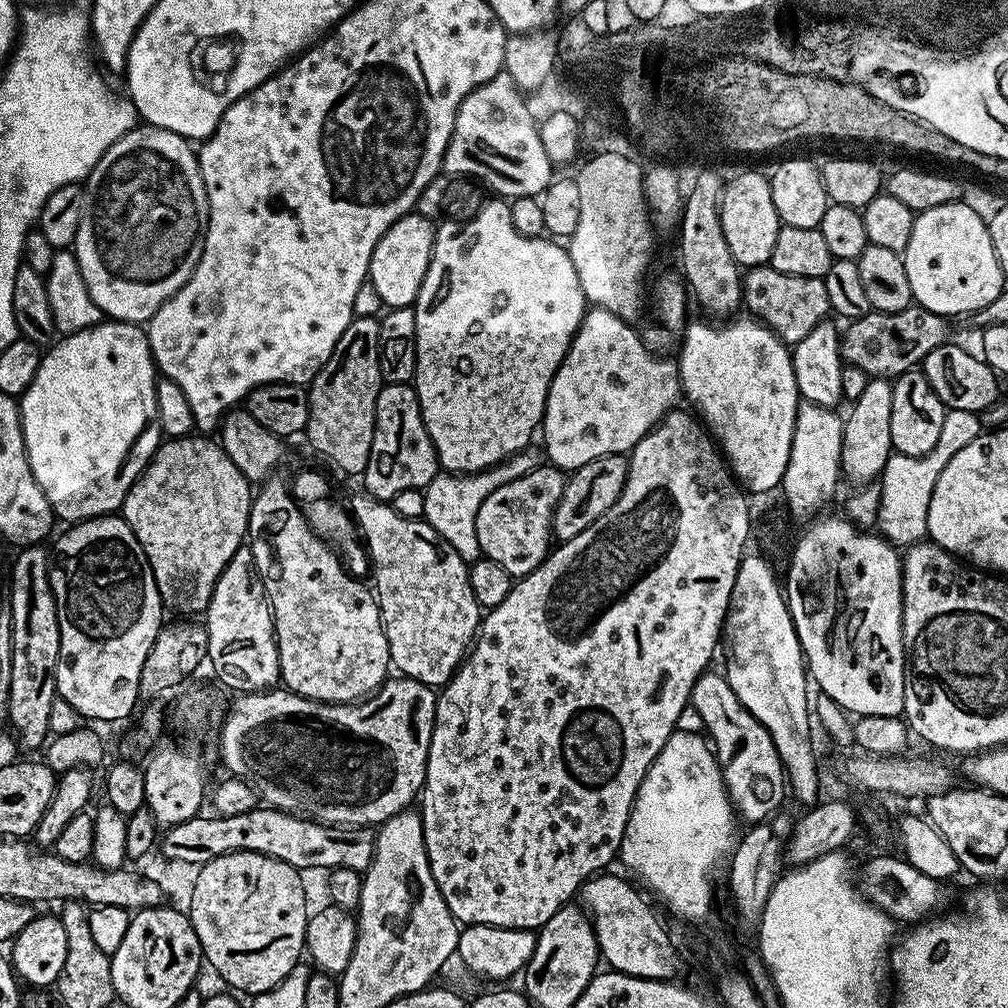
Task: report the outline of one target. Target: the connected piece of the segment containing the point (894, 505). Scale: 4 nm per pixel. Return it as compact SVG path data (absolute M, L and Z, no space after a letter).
M947 409L941 433L929 454L910 456L891 453L880 475L881 500L876 528L893 547L909 548L927 537L930 499L938 476L963 446L969 445L981 435L984 426L980 420L981 417L972 411Z

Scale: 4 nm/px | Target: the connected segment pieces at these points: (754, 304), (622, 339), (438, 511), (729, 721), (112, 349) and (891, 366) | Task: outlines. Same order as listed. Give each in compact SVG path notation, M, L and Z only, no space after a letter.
M761 266L747 269L743 273L742 279L744 282L743 307L745 309L749 308L752 311L749 313L755 319L767 326L777 338L789 346L802 342L802 338L806 338L806 334L810 334L810 330L814 330L814 326L821 324L829 315L826 286L821 278L798 278L794 274L782 274L771 266Z
M595 306L589 307L587 311L584 313L584 317L582 318L582 322L578 326L578 330L574 334L574 338L570 342L570 350L566 354L566 358L560 363L558 366L558 370L554 374L554 378L552 379L552 385L550 386L550 390L548 391L548 401L546 402L546 406L544 407L544 418L542 421L542 436L544 432L544 448L543 451L546 453L548 451L548 456L553 465L561 470L575 470L583 466L586 462L594 462L594 458L602 458L603 456L618 456L621 454L631 453L632 449L635 448L636 443L641 440L647 432L652 431L653 428L656 427L657 424L663 420L665 414L667 412L673 411L677 407L676 399L679 401L682 396L682 389L680 386L680 369L678 367L677 361L675 359L672 360L663 360L665 357L663 355L657 354L655 352L651 352L651 350L645 346L644 341L642 339L641 333L639 331L635 332L633 325L629 323L627 320L623 320L622 318L618 318L618 314L610 314L610 310L606 310L605 308L598 308Z
M529 446L522 452L515 452L513 456L508 457L501 464L495 464L494 467L487 468L485 472L458 473L441 471L429 482L427 488L423 489L423 519L435 535L440 536L446 542L450 542L450 546L454 546L454 550L458 550L458 554L465 562L481 559L482 556L478 546L478 526L476 525L478 522L478 510L482 510L482 502L486 502L486 498L490 498L490 494L494 494L494 490L498 490L498 486L506 486L506 482L514 482L514 478L522 478L527 472L533 472L535 468L541 467L541 453L539 451L536 453L534 449L535 447Z
M706 671L694 682L690 708L700 715L701 722L708 727L707 735L714 745L716 761L720 764L720 773L724 776L724 785L737 817L741 821L748 820L749 825L768 819L779 809L776 807L783 802L784 792L786 796L783 762L779 760L770 734L738 700L726 676L719 671Z
M108 318L95 324L92 328L67 333L63 338L60 338L60 341L57 339L47 351L40 357L38 374L34 374L34 382L30 382L30 386L18 400L20 425L24 431L24 445L30 462L30 470L34 474L38 486L42 486L42 494L46 494L46 498L50 502L53 517L60 519L61 516L62 519L68 520L67 522L79 522L115 513L117 510L123 509L124 499L130 486L144 473L144 467L152 460L152 456L162 443L156 402L158 369L148 345L148 333L139 324L129 324L126 320Z
M921 307L904 308L900 312L870 311L862 318L851 321L842 332L840 341L840 359L845 365L861 368L869 377L895 378L903 372L911 372L934 350L938 345L945 343L948 332L945 317L934 314Z

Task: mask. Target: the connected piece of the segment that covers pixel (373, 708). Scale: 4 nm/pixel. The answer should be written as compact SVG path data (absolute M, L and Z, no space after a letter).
M389 678L372 693L371 696L351 704L323 704L317 700L308 700L287 690L248 690L228 708L224 716L224 725L220 728L220 756L229 768L231 775L248 781L255 789L257 797L267 807L277 808L279 812L288 812L292 816L303 816L306 820L318 820L321 824L333 826L379 826L394 814L405 811L408 804L421 795L426 774L426 762L430 750L430 738L434 730L437 693L429 685L407 678Z

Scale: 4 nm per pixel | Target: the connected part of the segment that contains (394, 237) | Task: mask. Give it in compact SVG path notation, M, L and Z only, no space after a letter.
M419 214L404 216L374 246L374 254L370 258L368 280L378 290L378 298L388 308L407 308L415 305L416 295L426 278L426 270L430 266L432 247L436 241L436 228L433 221Z

